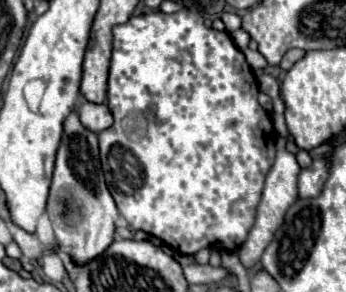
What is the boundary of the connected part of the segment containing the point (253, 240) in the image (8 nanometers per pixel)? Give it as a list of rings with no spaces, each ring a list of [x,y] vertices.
[[[262,74],[258,78],[258,84],[260,84],[260,90],[266,92],[273,102],[272,120],[274,120],[274,128],[276,128],[276,162],[266,178],[266,184],[264,184],[264,194],[262,194],[262,200],[260,200],[260,206],[258,206],[258,218],[248,234],[248,240],[244,242],[244,246],[238,250],[238,258],[240,262],[244,264],[246,270],[250,270],[262,256],[264,248],[270,244],[270,240],[274,238],[274,232],[278,230],[278,226],[282,224],[284,220],[284,214],[286,210],[296,202],[298,198],[298,190],[296,190],[296,182],[298,182],[298,174],[300,174],[300,166],[294,158],[294,154],[290,154],[286,150],[286,142],[288,142],[288,128],[286,128],[286,122],[284,117],[285,104],[280,96],[280,88],[276,78],[272,78],[270,74]]]

